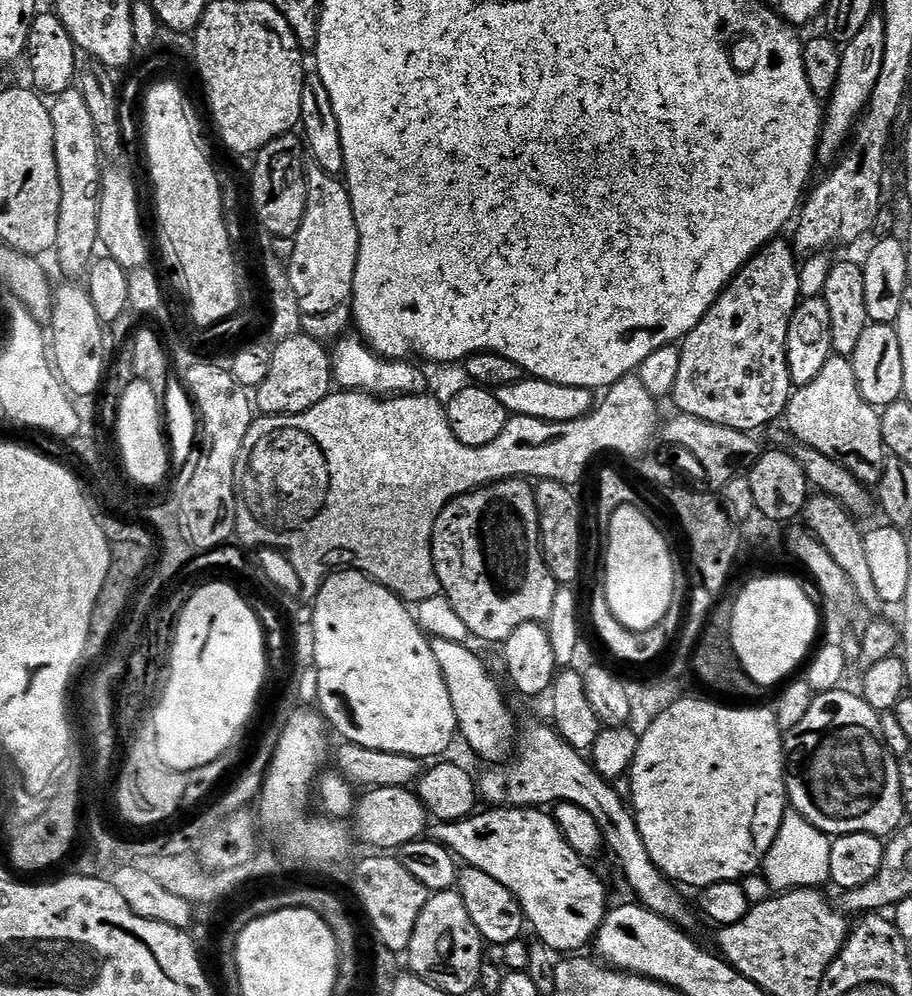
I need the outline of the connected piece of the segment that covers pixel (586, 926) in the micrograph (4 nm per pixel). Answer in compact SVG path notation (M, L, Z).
M492 808L484 811L488 812L477 811L465 820L433 823L431 839L448 849L457 861L469 868L483 870L485 874L490 874L490 878L502 882L502 886L506 886L506 890L510 890L522 906L527 927L536 931L535 939L553 953L576 954L587 944L589 947L610 911L608 892L603 882L588 869L591 867L586 861L566 842L555 819L538 808Z

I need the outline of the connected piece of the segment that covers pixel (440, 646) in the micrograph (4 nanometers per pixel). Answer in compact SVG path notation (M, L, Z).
M441 636L431 637L434 658L442 670L450 702L454 702L459 735L481 756L484 762L504 762L513 755L518 743L516 716L500 689L500 684L488 673L488 668L468 649L467 643L450 642Z

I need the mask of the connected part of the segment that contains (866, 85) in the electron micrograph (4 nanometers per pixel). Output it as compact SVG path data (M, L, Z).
M874 14L862 31L849 44L842 48L842 70L838 70L838 86L826 101L826 111L822 116L820 129L820 147L818 156L821 161L832 162L847 145L856 121L864 113L870 94L874 94L874 82L878 82L878 73L882 70L882 54L886 51L886 22L883 15Z

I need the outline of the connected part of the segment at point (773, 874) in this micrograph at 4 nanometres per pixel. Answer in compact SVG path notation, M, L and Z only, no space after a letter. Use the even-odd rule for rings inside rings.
M789 811L778 830L778 838L774 838L774 846L770 846L766 854L762 875L777 893L790 892L793 888L820 888L824 883L827 885L830 880L831 844L827 832L815 828L799 812Z

